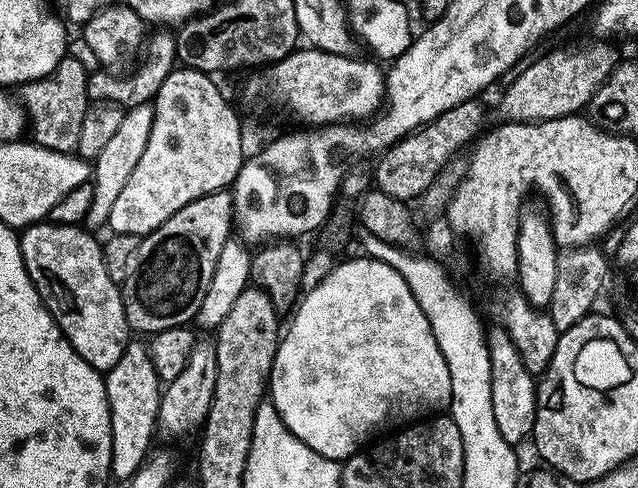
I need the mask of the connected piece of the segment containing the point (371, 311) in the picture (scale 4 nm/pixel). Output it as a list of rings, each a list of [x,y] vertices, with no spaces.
[[[358,254],[354,260],[345,260],[342,264],[341,261],[334,263],[333,269],[314,288],[308,289],[300,297],[293,314],[293,321],[287,324],[277,345],[267,392],[279,418],[283,418],[287,430],[291,430],[291,434],[295,434],[295,438],[299,438],[304,444],[311,446],[311,450],[323,454],[323,458],[344,462],[357,452],[362,451],[374,438],[380,437],[390,430],[412,425],[422,418],[444,413],[452,405],[451,374],[447,370],[447,362],[435,342],[435,334],[431,334],[427,314],[423,314],[423,310],[419,310],[419,302],[415,302],[415,294],[411,294],[407,282],[403,282],[403,278],[399,278],[399,274],[395,274],[395,270],[391,270],[391,266],[387,266],[387,262],[379,262],[370,256]]]

